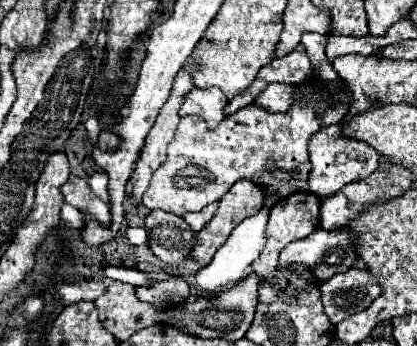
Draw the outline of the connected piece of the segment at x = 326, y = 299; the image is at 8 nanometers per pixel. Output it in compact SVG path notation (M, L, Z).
M349 269L321 281L321 299L331 323L337 325L349 315L367 309L379 295L381 287L367 269Z

